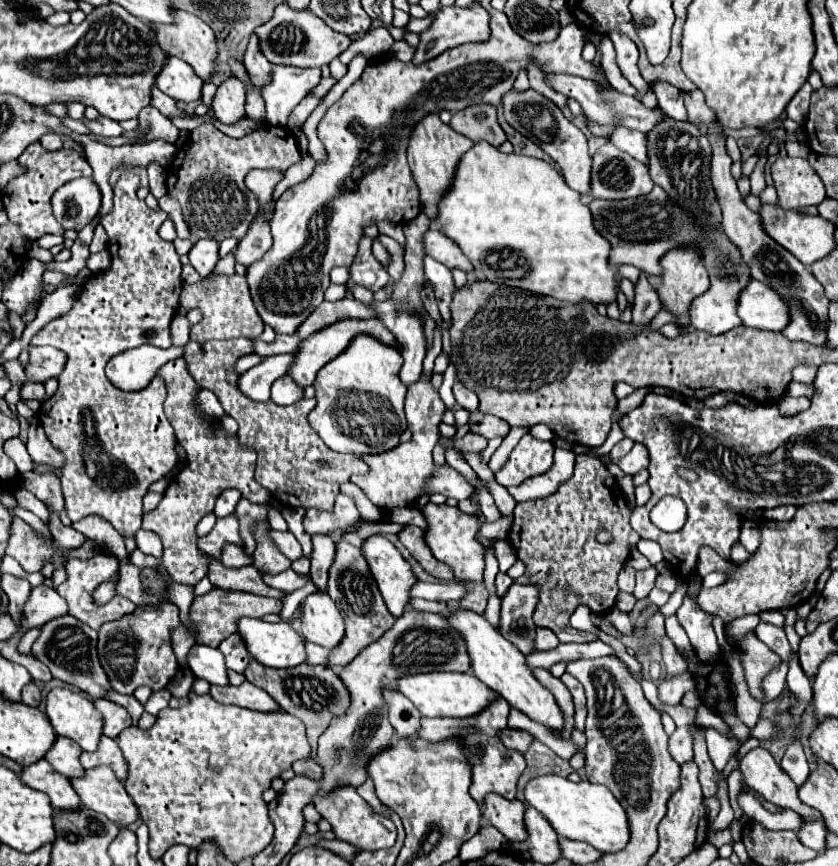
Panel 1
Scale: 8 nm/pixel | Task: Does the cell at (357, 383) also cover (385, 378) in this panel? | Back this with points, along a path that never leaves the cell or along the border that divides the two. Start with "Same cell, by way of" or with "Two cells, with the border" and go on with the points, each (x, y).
Same cell, by way of (370, 385)

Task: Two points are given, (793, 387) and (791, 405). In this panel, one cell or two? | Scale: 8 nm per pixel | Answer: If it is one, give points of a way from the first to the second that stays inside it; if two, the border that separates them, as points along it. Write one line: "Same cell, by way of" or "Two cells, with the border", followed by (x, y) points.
Two cells, with the border (785, 396), (807, 396), (810, 398)

